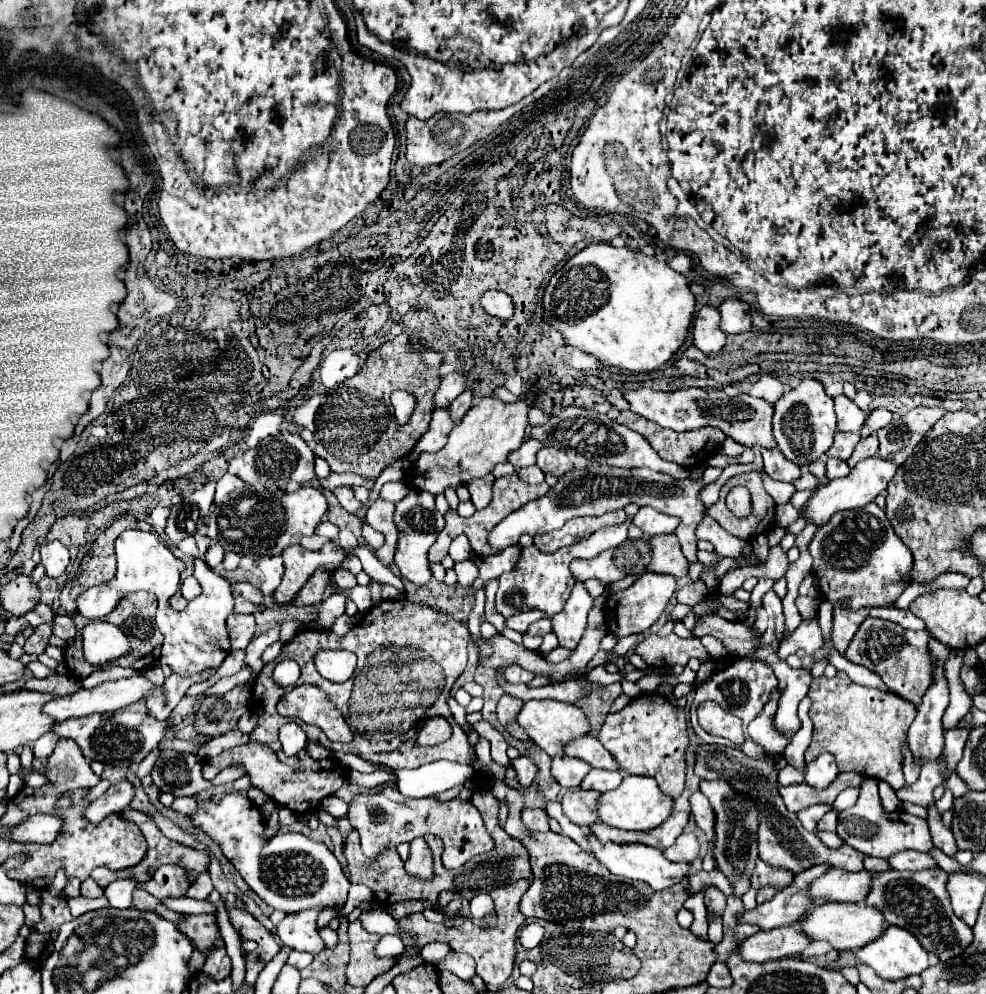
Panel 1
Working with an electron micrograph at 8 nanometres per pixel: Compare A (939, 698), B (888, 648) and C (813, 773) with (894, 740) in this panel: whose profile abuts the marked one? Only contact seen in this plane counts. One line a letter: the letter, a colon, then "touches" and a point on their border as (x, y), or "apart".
A: touches (910, 724)
B: touches (902, 697)
C: touches (831, 755)

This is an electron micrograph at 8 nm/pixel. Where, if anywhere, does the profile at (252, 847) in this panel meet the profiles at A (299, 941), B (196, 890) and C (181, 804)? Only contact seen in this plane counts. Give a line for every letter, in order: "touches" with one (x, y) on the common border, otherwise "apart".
A: touches (305, 909)
B: apart
C: touches (194, 811)

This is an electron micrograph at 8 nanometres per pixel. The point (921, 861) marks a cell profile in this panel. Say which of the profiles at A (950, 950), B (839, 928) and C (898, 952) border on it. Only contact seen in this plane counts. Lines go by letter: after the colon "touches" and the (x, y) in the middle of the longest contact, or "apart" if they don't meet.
A: touches (916, 871)
B: apart
C: apart

